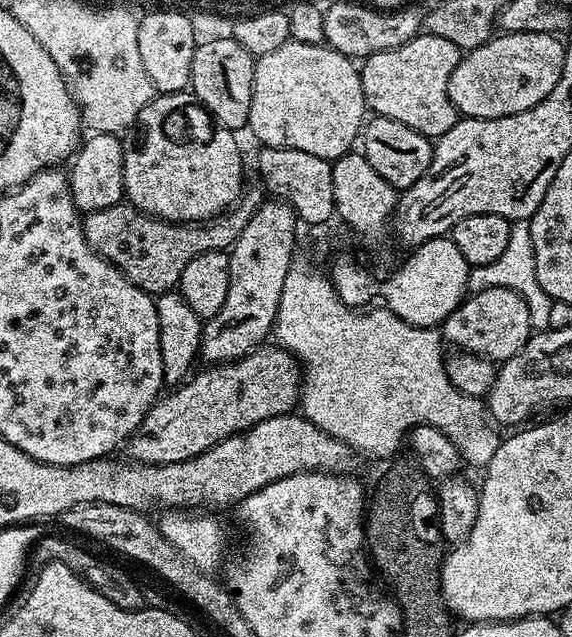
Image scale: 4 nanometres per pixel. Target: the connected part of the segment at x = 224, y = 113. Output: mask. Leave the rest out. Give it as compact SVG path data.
M231 36L209 38L198 41L197 51L191 60L191 94L194 94L200 105L207 111L208 117L218 126L225 126L234 132L244 131L249 124L251 112L251 88L255 80L253 63L255 55L247 52Z

